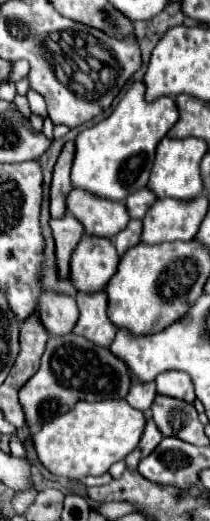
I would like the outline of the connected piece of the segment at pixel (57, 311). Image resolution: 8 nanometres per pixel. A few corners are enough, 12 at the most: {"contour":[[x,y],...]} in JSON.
{"contour":[[45,290],[39,314],[47,332],[71,332],[79,318],[75,298]]}

